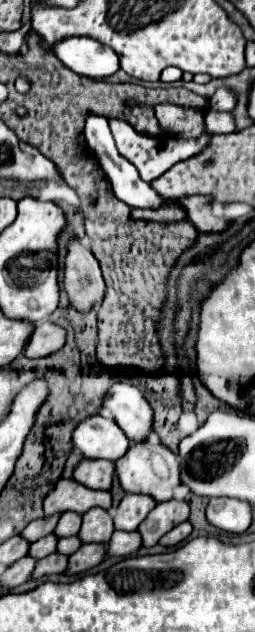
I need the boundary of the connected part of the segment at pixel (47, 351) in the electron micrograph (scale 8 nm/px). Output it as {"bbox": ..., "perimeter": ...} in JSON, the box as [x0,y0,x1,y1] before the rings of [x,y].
{"bbox":[24,322,66,358],"perimeter":[[[42,322],[42,324],[36,324],[32,338],[24,348],[24,356],[46,358],[62,350],[64,344],[66,344],[66,330],[54,322]]]}

